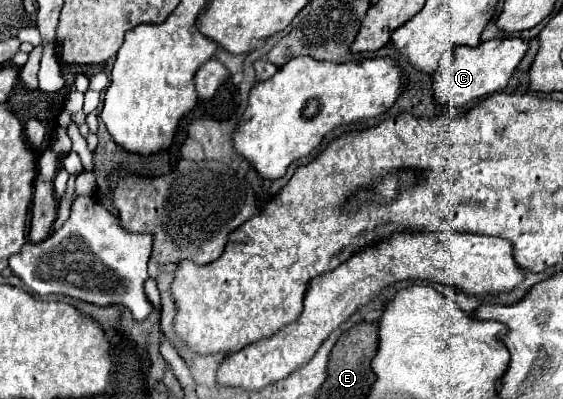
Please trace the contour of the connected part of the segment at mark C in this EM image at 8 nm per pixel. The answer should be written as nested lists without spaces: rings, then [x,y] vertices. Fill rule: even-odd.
[[[495,38],[475,48],[469,46],[455,48],[451,56],[445,54],[439,62],[439,70],[435,72],[435,82],[433,82],[435,98],[441,104],[463,106],[475,98],[487,96],[489,92],[501,92],[527,50],[529,42],[523,38]]]

